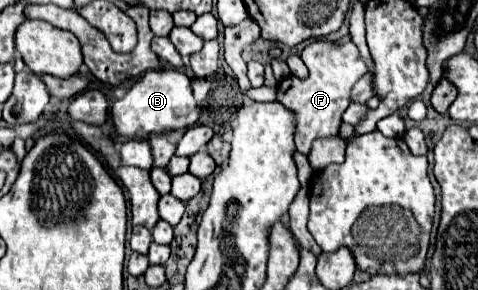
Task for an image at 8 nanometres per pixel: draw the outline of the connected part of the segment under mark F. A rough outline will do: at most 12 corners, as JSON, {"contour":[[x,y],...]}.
{"contour":[[355,44],[303,48],[305,80],[283,78],[277,100],[297,112],[295,146],[333,138],[367,72]]}

